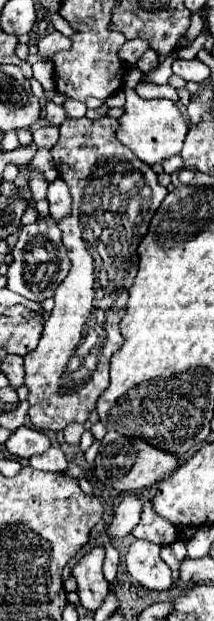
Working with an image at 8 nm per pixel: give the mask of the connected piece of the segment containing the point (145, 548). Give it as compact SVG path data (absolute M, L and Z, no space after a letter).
M134 540L126 554L128 572L150 590L168 590L172 574L166 562L160 558L160 546L146 540Z

